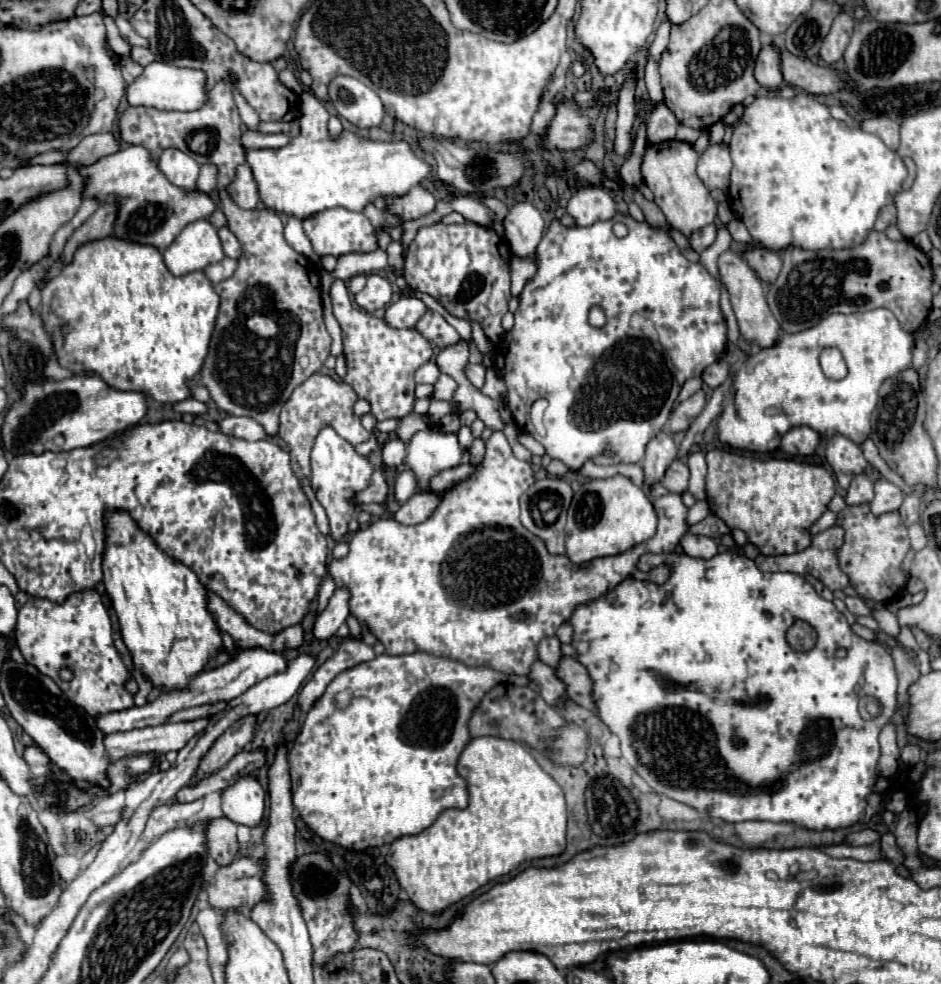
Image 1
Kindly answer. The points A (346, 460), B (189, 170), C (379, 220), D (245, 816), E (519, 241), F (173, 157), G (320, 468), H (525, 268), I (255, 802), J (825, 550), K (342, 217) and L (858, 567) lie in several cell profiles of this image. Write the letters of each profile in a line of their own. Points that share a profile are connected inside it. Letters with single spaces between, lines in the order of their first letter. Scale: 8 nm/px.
A G
B F
C
D I
E
H
J
K
L

